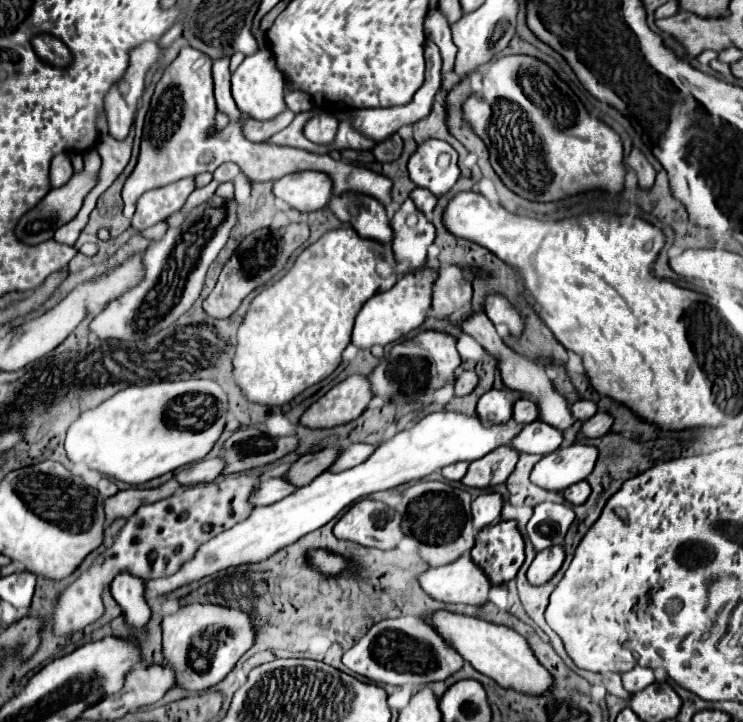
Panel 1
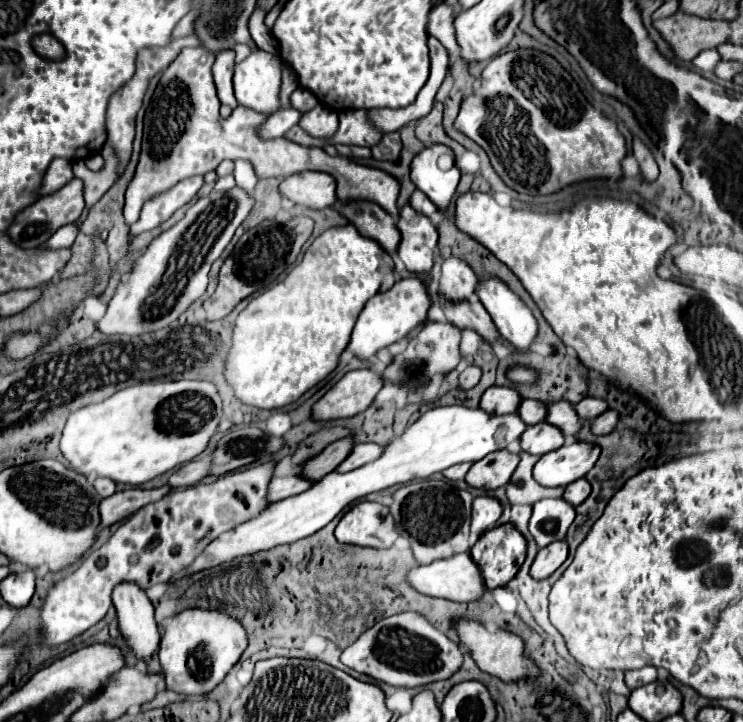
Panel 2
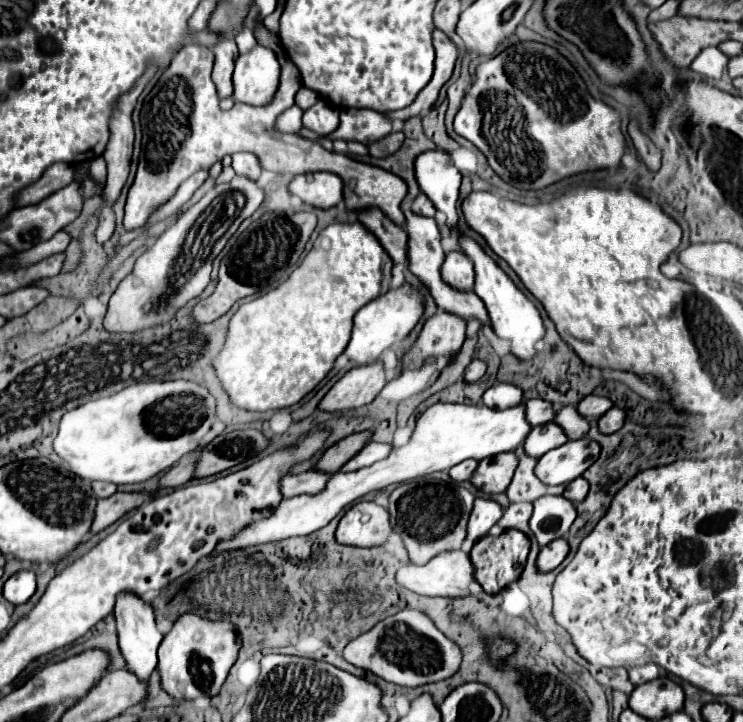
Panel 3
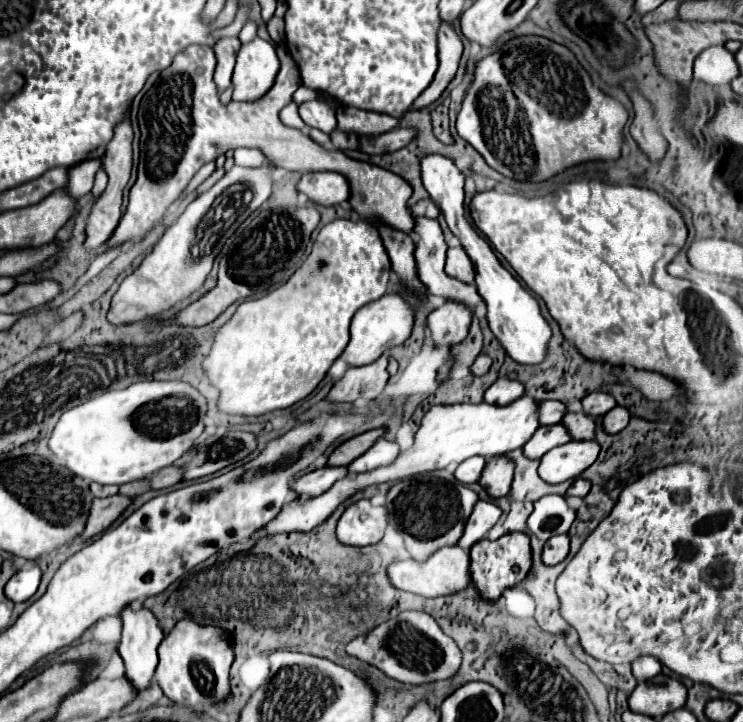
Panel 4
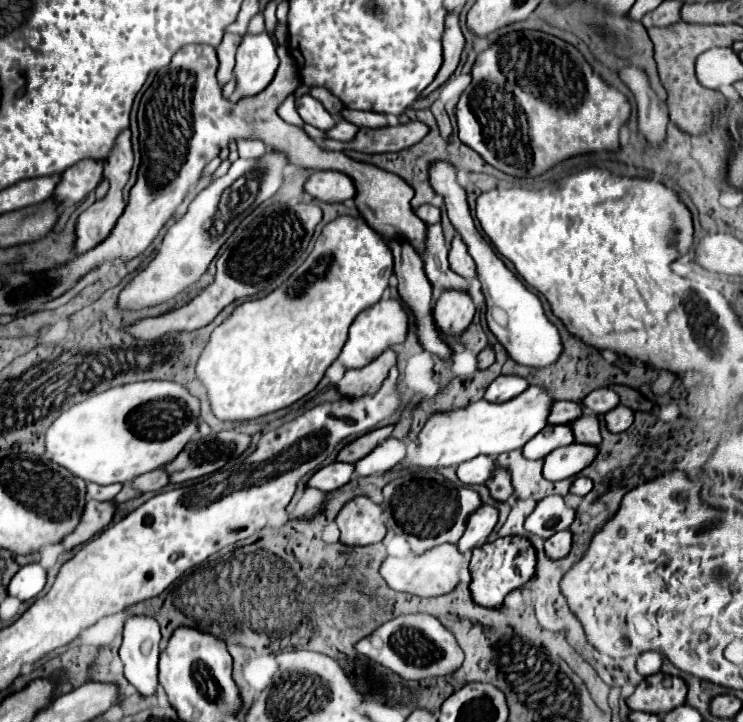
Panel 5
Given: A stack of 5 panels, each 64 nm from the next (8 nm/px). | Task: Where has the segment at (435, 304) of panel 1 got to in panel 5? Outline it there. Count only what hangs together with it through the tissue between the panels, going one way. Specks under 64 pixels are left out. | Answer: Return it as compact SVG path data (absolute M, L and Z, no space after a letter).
M456 236L452 240L452 248L448 252L448 262L452 266L452 272L456 272L458 276L462 276L462 278L474 278L476 276L476 264L474 264L472 256L468 254L468 248L460 236Z

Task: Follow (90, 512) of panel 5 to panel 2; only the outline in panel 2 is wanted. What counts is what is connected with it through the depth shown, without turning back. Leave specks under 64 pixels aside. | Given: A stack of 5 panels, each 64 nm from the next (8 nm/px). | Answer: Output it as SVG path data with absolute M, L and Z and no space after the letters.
M162 486L154 490L140 490L140 488L130 488L124 492L116 492L108 498L102 500L100 504L100 516L102 516L102 526L110 526L114 522L120 522L140 510L142 506L150 502L158 502L162 496L166 496L172 490L172 486Z

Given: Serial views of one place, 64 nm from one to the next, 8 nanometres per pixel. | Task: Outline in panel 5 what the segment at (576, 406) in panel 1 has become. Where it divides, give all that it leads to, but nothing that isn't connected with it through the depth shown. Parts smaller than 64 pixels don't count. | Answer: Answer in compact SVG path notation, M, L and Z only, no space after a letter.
M608 388L594 390L594 392L590 392L590 394L582 400L582 404L584 404L586 408L590 408L594 414L606 414L606 412L610 412L612 408L616 408L618 402L620 402L618 394L612 392L612 390L608 390Z

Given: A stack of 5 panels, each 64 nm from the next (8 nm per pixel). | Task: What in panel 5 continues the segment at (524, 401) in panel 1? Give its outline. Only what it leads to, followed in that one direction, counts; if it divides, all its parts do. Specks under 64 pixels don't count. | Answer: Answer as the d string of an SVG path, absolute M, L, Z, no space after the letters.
M556 402L552 404L548 424L570 424L578 416L580 416L580 408L576 402Z

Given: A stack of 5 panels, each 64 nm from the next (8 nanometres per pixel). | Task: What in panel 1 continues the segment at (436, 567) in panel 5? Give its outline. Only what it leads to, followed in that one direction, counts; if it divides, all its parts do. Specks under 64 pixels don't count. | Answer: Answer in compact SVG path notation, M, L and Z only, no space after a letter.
M462 556L446 566L428 568L420 574L420 586L434 600L472 606L486 604L492 588L488 576L468 556Z

